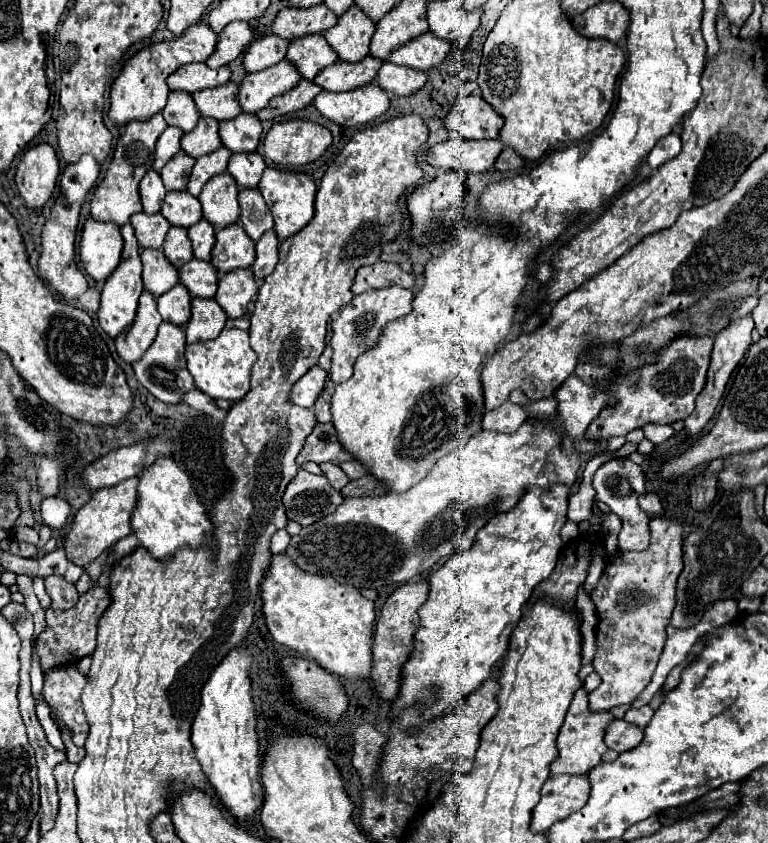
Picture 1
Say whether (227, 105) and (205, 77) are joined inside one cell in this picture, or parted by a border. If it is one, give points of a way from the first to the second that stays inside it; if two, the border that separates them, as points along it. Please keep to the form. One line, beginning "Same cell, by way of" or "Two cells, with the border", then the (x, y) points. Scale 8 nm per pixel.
Two cells, with the border (192, 95), (199, 90), (224, 86), (230, 81)

